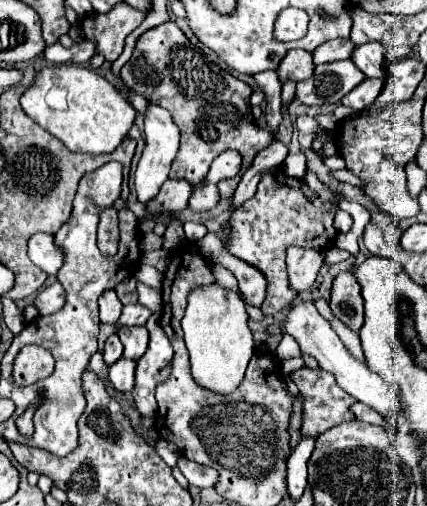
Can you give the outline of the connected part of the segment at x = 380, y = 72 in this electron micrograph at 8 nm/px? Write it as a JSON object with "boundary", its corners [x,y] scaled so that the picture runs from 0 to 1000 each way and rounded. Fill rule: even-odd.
{"boundary":[[[862,83],[829,99],[824,123],[862,150],[862,154],[899,154],[899,138],[909,126],[904,91],[890,83]]]}

